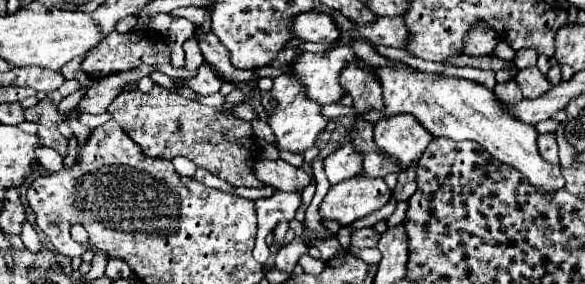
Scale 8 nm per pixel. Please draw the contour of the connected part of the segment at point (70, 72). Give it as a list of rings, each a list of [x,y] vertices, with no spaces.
[[[82,56],[82,58],[76,58],[76,60],[72,60],[72,62],[68,62],[60,72],[64,74],[64,78],[66,78],[66,80],[76,78],[76,80],[80,80],[80,82],[82,82],[82,86],[86,88],[86,86],[90,84],[90,78],[88,78],[88,76],[82,72],[82,68],[80,68],[82,60],[84,60],[84,56]]]

